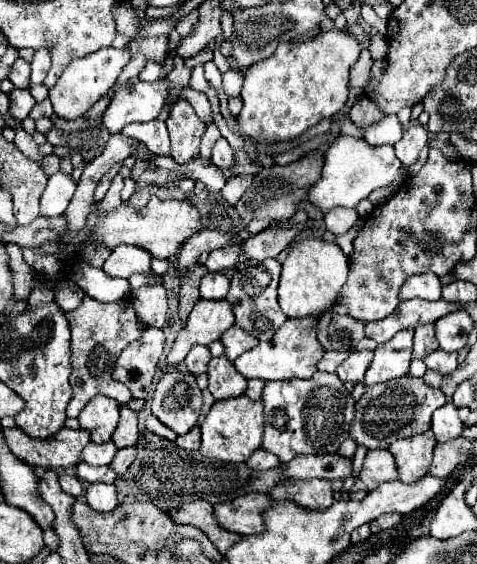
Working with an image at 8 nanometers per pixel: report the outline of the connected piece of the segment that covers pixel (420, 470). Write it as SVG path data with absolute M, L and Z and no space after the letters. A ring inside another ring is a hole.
M428 430L424 434L418 436L410 436L410 438L402 438L390 444L390 452L396 460L396 468L398 468L398 480L412 484L416 480L420 480L422 476L426 476L428 466L432 462L432 450L436 446L434 434Z

